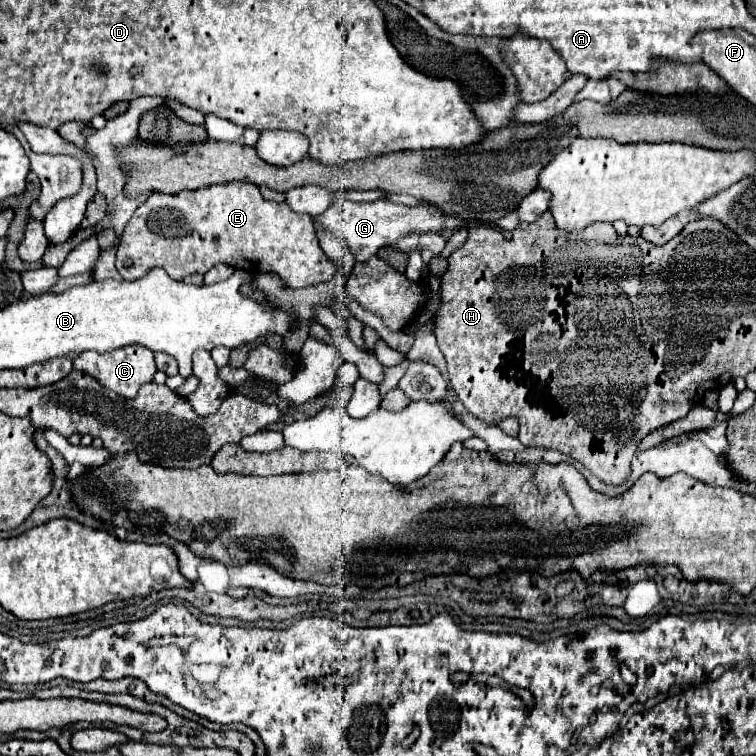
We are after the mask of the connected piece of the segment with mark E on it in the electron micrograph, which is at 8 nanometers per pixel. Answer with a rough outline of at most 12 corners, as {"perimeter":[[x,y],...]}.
{"perimeter":[[252,182],[150,194],[116,252],[124,280],[218,262],[286,286],[338,270],[312,216]]}

